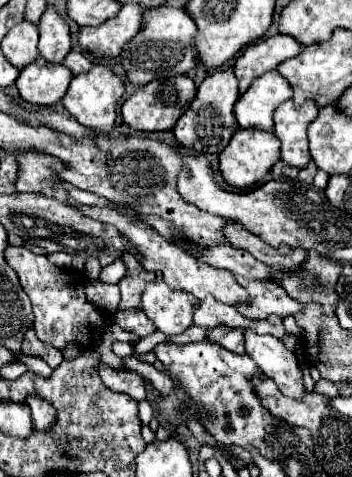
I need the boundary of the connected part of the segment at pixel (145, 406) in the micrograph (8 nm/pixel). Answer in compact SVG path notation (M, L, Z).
M143 400L138 404L138 414L142 425L148 426L154 417L154 411L147 400Z

